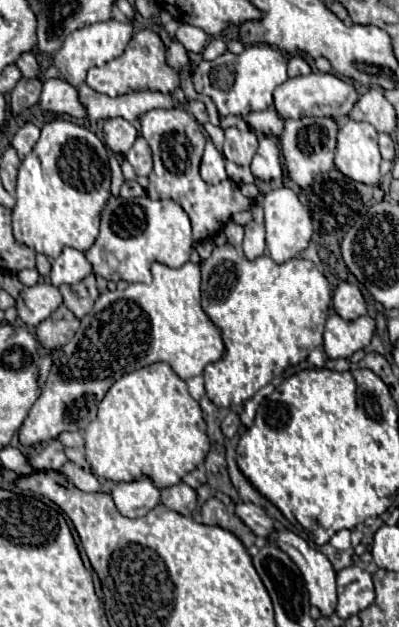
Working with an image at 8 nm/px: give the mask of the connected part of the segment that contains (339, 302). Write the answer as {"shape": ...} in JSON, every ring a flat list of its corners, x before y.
{"shape":[[341,282,333,294,333,308,345,320,355,320,367,314,367,304,361,290,355,284]]}

